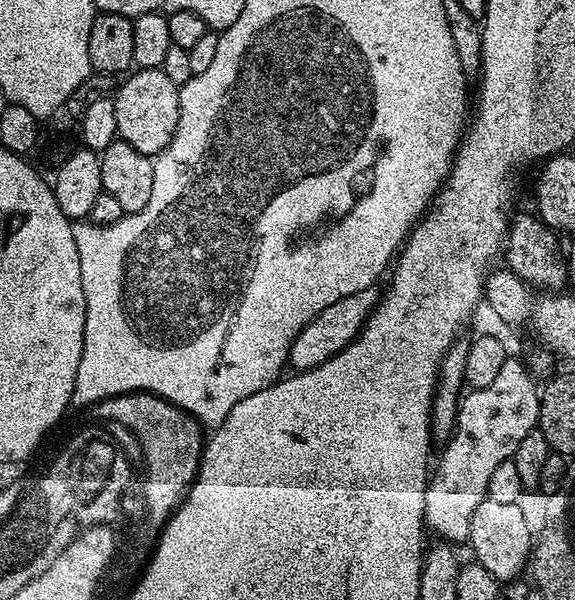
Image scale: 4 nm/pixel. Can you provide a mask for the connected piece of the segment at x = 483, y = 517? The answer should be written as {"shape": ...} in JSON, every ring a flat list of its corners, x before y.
{"shape":[[487,498,476,506,476,514,472,514,468,547,474,551,473,559,499,582,519,579,532,560,535,537,532,528,530,532,530,520,522,507,521,503,492,502]]}

